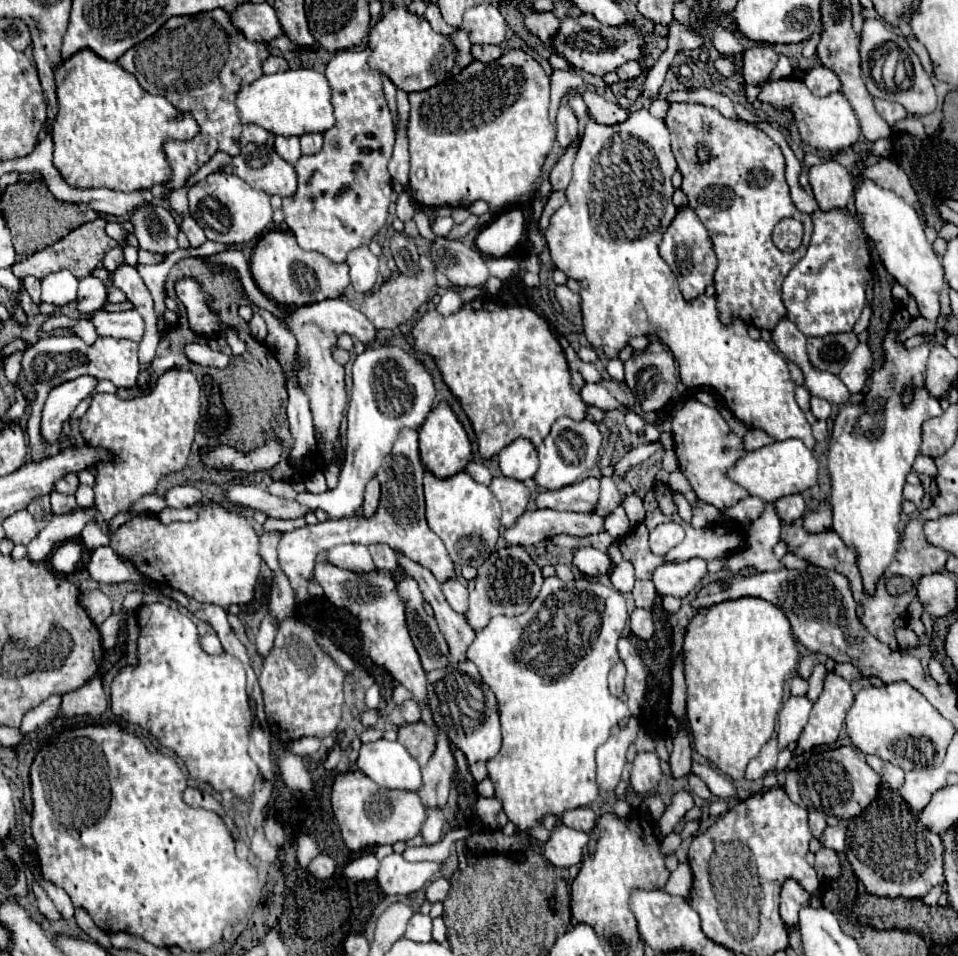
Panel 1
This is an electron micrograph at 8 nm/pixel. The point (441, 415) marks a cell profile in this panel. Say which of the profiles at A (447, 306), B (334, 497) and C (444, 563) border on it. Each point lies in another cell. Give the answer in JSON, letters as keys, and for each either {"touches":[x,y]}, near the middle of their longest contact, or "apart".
{"A":"apart","B":{"touches":[424,419]},"C":{"touches":[419,451]}}

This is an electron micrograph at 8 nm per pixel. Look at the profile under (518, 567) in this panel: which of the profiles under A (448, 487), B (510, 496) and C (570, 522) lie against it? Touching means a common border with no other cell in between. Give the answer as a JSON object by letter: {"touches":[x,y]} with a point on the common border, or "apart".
{"A":{"touches":[488,556]},"B":"apart","C":{"touches":[516,544]}}

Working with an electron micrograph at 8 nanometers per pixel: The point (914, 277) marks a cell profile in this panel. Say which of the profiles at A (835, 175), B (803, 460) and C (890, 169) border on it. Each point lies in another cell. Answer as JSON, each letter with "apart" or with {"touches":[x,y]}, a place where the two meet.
{"A":{"touches":[851,182]},"B":"apart","C":{"touches":[889,189]}}

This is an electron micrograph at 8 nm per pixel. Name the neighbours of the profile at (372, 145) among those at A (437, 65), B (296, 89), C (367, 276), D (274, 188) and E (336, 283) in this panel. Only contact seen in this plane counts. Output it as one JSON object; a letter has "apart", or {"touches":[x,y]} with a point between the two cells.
{"A":{"touches":[370,65]},"B":{"touches":[331,102]},"C":{"touches":[354,248]},"D":{"touches":[297,182]},"E":{"touches":[311,249]}}

